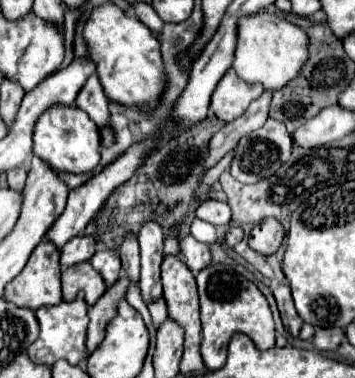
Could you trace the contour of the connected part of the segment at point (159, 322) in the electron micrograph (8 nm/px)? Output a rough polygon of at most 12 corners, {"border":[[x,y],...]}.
{"border":[[164,299],[150,303],[150,315],[156,331],[168,319]]}

